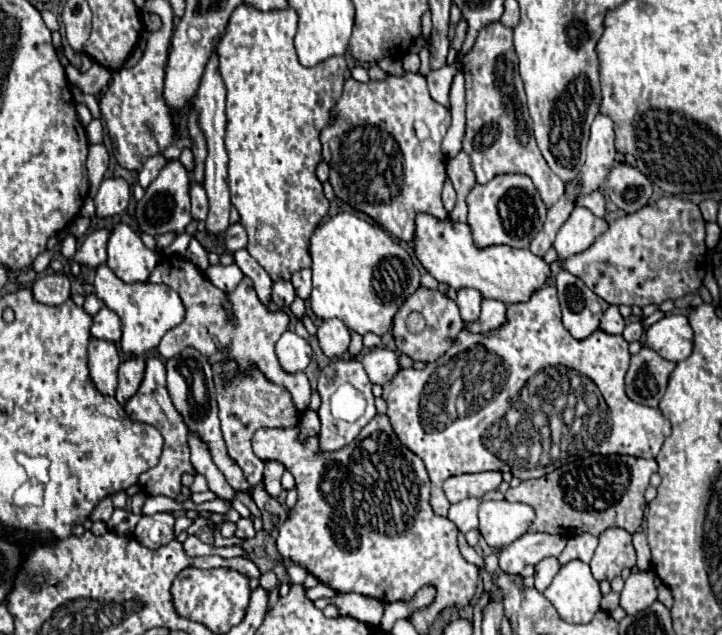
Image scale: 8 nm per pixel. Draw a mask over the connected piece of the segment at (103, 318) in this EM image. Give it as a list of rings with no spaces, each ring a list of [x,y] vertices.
[[[101,308],[93,316],[91,338],[109,340],[109,342],[117,344],[121,340],[121,322],[119,322],[119,316],[115,312],[111,312],[109,308]]]

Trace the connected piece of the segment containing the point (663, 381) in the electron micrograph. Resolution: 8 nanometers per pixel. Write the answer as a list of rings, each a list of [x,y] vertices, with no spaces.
[[[643,346],[639,354],[631,356],[631,366],[625,376],[627,396],[633,402],[657,406],[667,390],[667,380],[673,368],[673,362],[661,358],[657,352]]]

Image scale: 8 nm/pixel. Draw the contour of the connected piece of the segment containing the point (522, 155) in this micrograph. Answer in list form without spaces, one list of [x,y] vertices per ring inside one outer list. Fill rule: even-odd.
[[[501,22],[481,28],[473,48],[463,58],[463,74],[467,90],[467,130],[463,150],[471,158],[477,184],[487,184],[497,174],[525,174],[533,180],[543,204],[551,208],[563,196],[565,184],[551,172],[535,144],[533,122],[527,112],[523,82],[517,72],[513,30]]]

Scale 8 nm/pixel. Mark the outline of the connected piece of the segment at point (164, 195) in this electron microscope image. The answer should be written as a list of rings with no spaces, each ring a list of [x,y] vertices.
[[[171,160],[159,176],[147,186],[145,196],[135,204],[135,220],[139,224],[139,230],[145,234],[167,234],[185,232],[185,226],[191,222],[189,212],[189,172],[183,168],[179,160]]]

